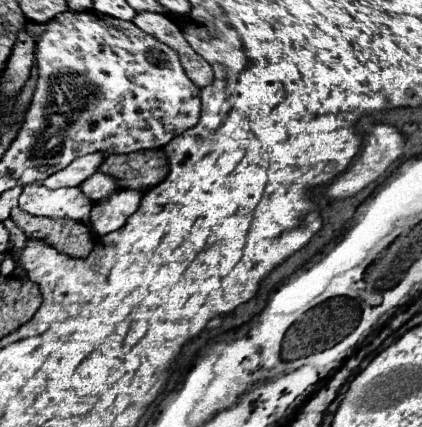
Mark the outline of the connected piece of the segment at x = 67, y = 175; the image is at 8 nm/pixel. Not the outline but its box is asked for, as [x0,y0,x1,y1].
[42,154,104,188]

